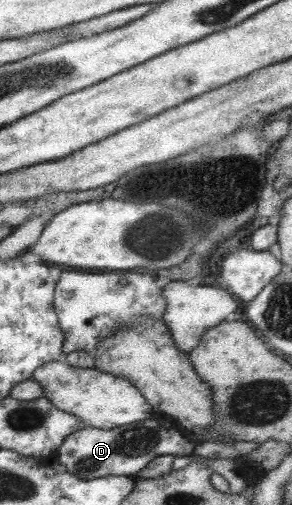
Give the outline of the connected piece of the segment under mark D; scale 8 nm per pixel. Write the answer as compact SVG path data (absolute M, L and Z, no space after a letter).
M147 419L112 429L85 426L80 431L71 433L54 454L68 473L88 481L104 476L129 477L144 470L156 456L190 456L194 447L194 442L183 439L174 428L164 429L158 421Z

